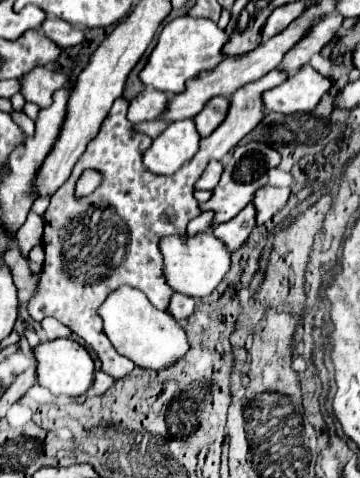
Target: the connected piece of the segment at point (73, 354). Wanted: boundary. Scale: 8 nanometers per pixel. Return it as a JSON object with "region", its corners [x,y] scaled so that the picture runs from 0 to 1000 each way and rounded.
{"region":[[[156,707],[111,715],[100,728],[89,728],[94,753],[100,753],[100,799],[122,812],[133,812],[150,828],[222,828],[233,824],[261,787],[261,753],[250,749],[244,732],[222,724],[217,715],[194,707]]]}

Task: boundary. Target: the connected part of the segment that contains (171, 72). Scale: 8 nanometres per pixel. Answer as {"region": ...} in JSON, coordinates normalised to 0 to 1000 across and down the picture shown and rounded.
{"region":[[[494,33],[472,42],[444,75],[433,100],[417,109],[406,138],[389,146],[383,163],[400,180],[433,184],[444,192],[467,197],[494,197],[511,188],[511,176],[544,159],[561,146],[589,146],[611,126],[622,126],[622,113],[611,100],[622,96],[622,63],[611,63],[589,42],[578,38],[528,38],[528,33]]]}

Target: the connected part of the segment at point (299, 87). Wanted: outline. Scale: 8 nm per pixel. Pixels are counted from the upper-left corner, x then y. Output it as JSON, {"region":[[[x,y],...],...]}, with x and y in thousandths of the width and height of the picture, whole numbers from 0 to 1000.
{"region":[[[850,134],[817,159],[800,159],[778,180],[733,192],[728,218],[739,234],[867,234],[917,180],[922,172],[906,159],[883,155],[861,134]]]}

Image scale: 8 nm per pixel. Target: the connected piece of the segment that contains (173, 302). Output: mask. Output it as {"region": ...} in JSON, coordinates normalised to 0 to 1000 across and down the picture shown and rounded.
{"region":[[[483,615],[472,623],[472,636],[467,636],[467,657],[489,669],[517,669],[533,653],[539,653],[539,636],[544,628],[533,628],[528,619],[500,619],[500,615]]]}

